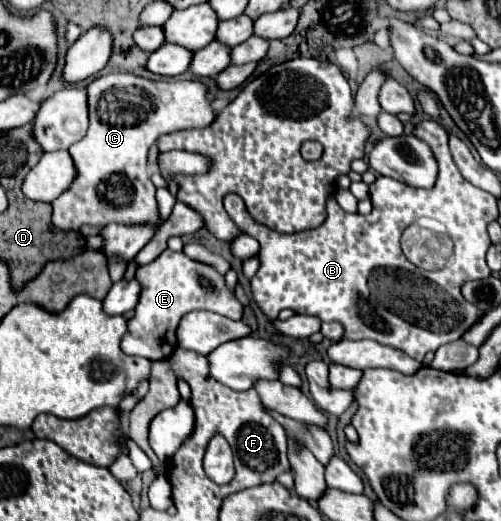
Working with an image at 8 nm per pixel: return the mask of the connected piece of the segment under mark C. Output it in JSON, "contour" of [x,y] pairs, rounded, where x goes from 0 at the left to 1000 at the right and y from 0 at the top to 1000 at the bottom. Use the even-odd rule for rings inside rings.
{"contour":[[[224,140],[188,152],[176,167],[176,225],[180,244],[164,271],[148,274],[136,294],[148,305],[152,340],[144,359],[136,359],[116,382],[104,390],[104,428],[120,443],[160,443],[164,432],[208,436],[220,428],[240,432],[303,432],[307,443],[323,432],[315,413],[311,390],[311,359],[303,355],[291,309],[295,286],[323,263],[327,255],[347,255],[363,248],[403,248],[427,232],[427,213],[411,190],[411,167],[383,152],[383,155],[299,155],[271,148],[263,140]]]}

